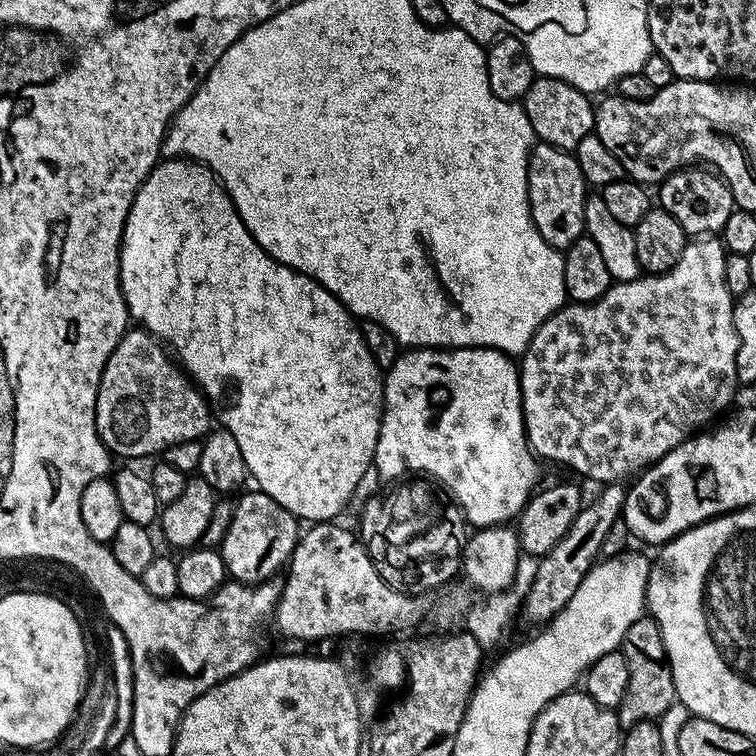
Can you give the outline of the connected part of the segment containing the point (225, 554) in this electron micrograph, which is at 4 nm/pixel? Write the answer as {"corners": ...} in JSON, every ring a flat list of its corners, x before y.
{"corners":[[259,490,251,491,245,491,245,496,240,501,235,501,230,530,226,530,226,538,220,543,218,551,224,559,227,575,233,581,255,586,273,579,277,575,275,572,279,568,281,571,292,559,302,528,299,528,301,525,297,517,278,502,274,502,274,498]]}

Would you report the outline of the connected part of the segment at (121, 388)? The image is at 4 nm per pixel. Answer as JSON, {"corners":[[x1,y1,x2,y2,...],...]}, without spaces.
{"corners":[[139,326,125,332,102,370,96,399,96,429,109,453,117,457,163,454,178,442,207,436,208,420,210,405,204,393,177,367,169,349]]}

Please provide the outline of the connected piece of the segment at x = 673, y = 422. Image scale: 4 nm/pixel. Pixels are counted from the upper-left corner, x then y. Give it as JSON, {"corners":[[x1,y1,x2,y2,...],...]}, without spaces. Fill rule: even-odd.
{"corners":[[689,239,684,245,678,262,668,272,644,274,638,280,613,283,612,287,606,289,598,299,591,300,588,304,565,303,564,307,556,311,532,335,528,348,519,357,518,371,520,401,524,411,524,433,528,436,528,447,536,453,537,457,545,461,553,460,556,464,565,464,566,467,573,468,578,475,585,476,588,480,600,480,601,485,611,484,623,481,625,479,623,476,631,477,655,464,689,436,699,433,705,426,713,423,712,416,718,415,731,402,732,395,735,394,736,388,738,389,736,355,740,343,732,321,734,297,732,291,726,286,725,255,725,246,719,239]]}

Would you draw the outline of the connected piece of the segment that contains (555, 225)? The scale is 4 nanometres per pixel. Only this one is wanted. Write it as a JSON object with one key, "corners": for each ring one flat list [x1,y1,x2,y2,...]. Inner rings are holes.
{"corners":[[543,142,533,143,532,155,528,157,531,173,528,201,538,234,546,238,550,246,567,250,578,237,585,235,584,198,586,181,575,155]]}

